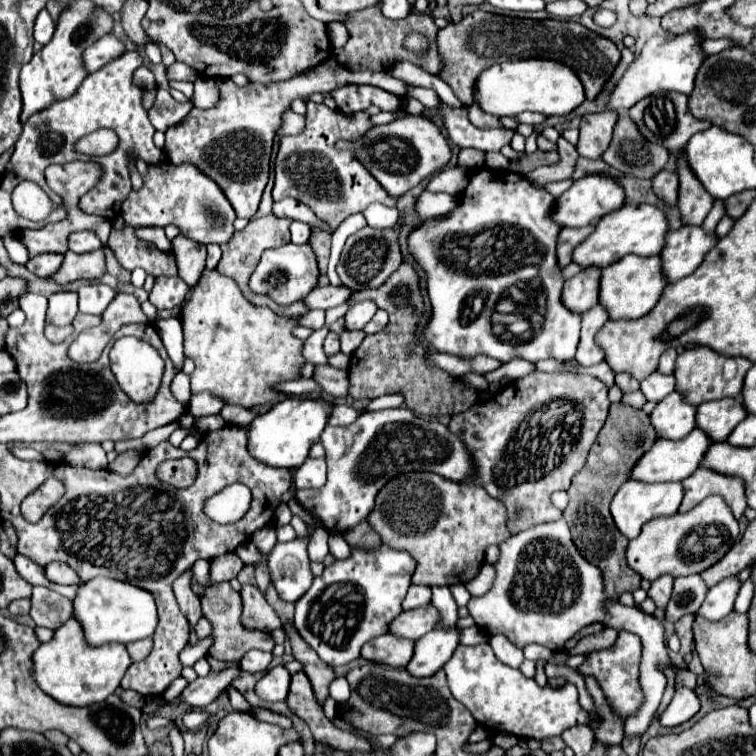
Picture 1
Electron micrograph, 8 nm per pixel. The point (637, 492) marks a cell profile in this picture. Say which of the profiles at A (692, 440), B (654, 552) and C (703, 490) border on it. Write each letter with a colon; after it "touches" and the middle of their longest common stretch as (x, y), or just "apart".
A: touches (653, 483)
B: touches (649, 520)
C: touches (682, 497)

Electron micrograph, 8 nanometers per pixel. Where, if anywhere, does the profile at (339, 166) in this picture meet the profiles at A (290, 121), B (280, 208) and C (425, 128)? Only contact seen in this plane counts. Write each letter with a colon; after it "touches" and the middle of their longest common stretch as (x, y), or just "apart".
A: touches (298, 133)
B: touches (309, 209)
C: touches (362, 163)

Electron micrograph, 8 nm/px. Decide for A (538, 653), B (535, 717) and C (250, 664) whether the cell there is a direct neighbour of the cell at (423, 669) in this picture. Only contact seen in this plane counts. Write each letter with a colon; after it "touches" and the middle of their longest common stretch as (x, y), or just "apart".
A: apart
B: touches (450, 657)
C: apart

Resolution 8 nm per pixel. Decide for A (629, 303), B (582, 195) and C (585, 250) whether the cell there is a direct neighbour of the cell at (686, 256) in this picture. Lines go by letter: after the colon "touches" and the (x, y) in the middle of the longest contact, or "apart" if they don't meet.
A: touches (661, 270)
B: apart
C: touches (664, 242)

